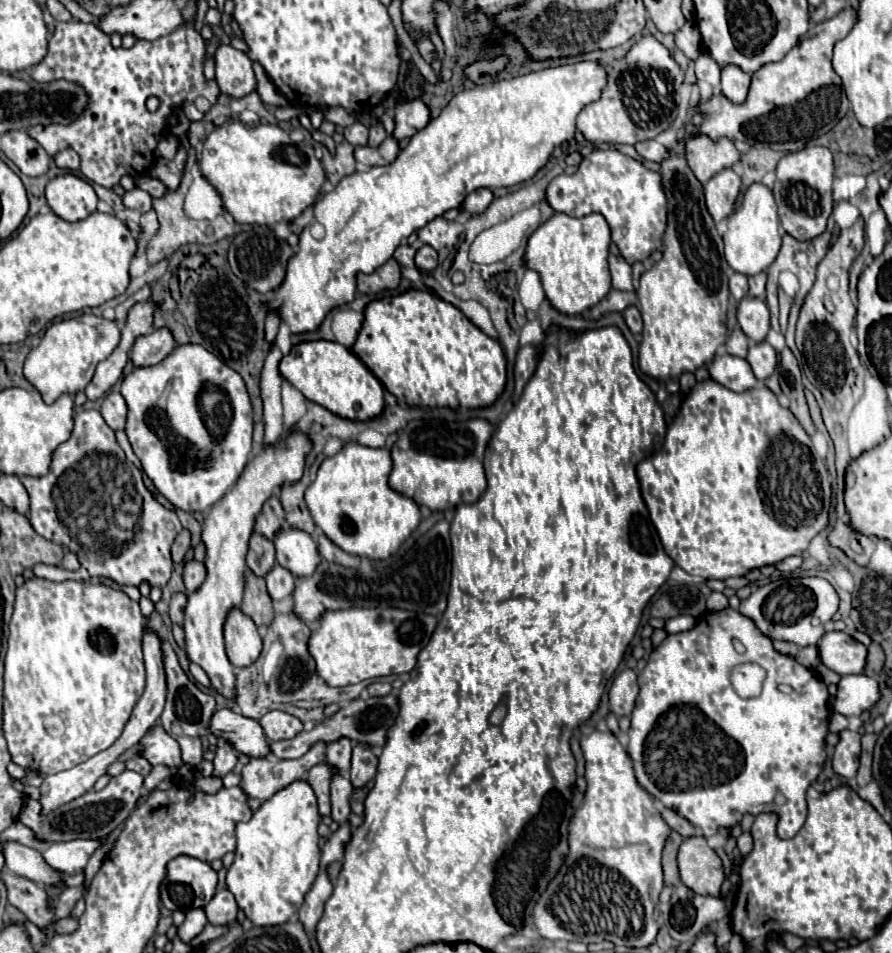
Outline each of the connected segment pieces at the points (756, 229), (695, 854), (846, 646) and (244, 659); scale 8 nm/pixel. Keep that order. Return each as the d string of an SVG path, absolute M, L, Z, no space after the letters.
M752 183L748 187L740 207L736 209L734 215L728 217L724 245L726 245L726 261L738 273L756 275L760 271L766 271L774 263L782 245L782 235L780 235L778 207L770 187L766 187L764 183Z
M700 835L688 837L678 851L678 869L682 883L698 895L720 897L724 867L720 857Z
M842 631L824 633L818 651L820 661L838 675L858 675L866 663L866 647Z
M232 609L228 613L224 623L224 639L226 655L234 667L252 665L262 651L262 639L256 631L256 625L240 609Z

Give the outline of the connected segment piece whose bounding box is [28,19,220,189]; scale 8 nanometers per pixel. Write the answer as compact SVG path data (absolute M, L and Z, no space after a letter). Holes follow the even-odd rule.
M196 19L184 21L176 31L170 35L158 37L154 41L136 41L132 49L112 49L110 37L104 35L96 25L82 23L82 21L68 21L58 23L48 45L46 57L30 71L30 77L38 83L50 83L58 79L72 81L80 85L86 95L88 103L84 111L68 125L50 123L50 125L36 125L28 129L28 135L50 155L54 157L58 151L70 147L80 155L80 171L92 183L98 183L106 189L114 189L124 175L134 177L144 175L150 169L150 161L154 159L154 149L160 143L164 129L168 127L168 119L174 111L182 109L184 103L194 103L198 97L206 97L212 105L218 101L220 89L216 81L208 81L204 77L204 59L206 59L206 43L202 35L196 31ZM150 95L160 97L160 107L156 113L146 109L146 99Z

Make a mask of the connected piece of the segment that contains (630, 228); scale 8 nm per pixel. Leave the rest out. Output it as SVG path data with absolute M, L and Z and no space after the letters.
M596 149L582 159L574 175L562 173L552 179L546 189L546 201L556 213L566 213L570 217L584 217L590 213L604 215L612 231L612 241L630 265L650 259L654 251L664 247L668 201L662 175L618 149Z

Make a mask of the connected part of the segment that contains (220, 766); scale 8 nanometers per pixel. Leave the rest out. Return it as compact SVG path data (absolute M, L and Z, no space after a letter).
M224 741L218 749L216 749L216 757L214 757L214 775L224 777L228 771L234 769L234 765L238 763L238 753L236 749Z

